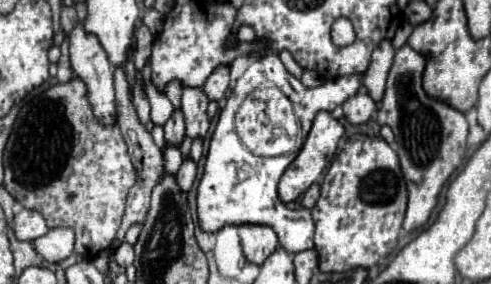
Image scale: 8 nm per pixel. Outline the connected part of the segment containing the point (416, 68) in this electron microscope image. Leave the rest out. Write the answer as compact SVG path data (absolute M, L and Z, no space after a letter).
M399 48L389 70L385 96L379 102L377 122L391 126L397 142L397 154L407 182L409 204L403 220L403 230L411 232L421 228L439 200L439 192L449 176L459 168L467 148L467 120L465 114L453 110L445 102L429 98L421 88L421 74L425 68L425 56L413 48Z

